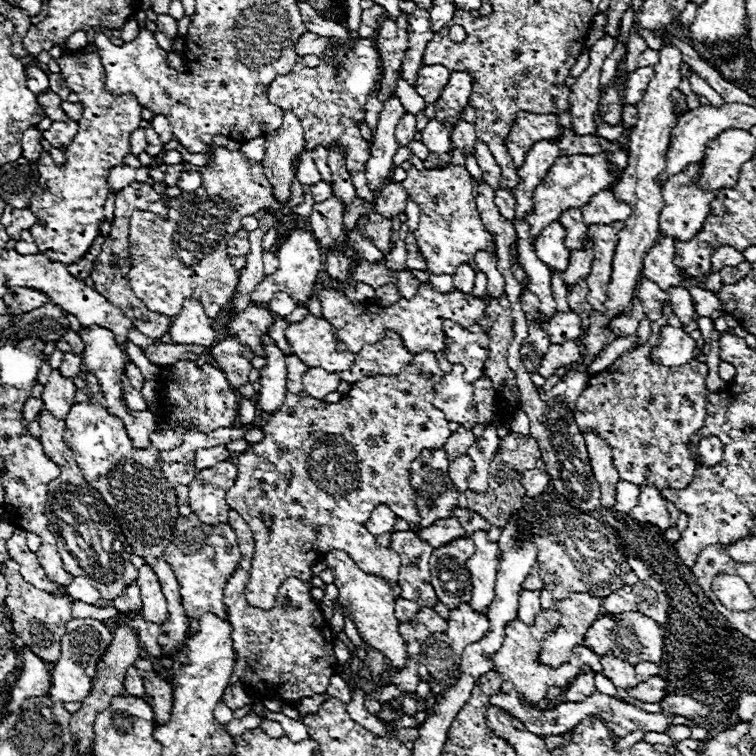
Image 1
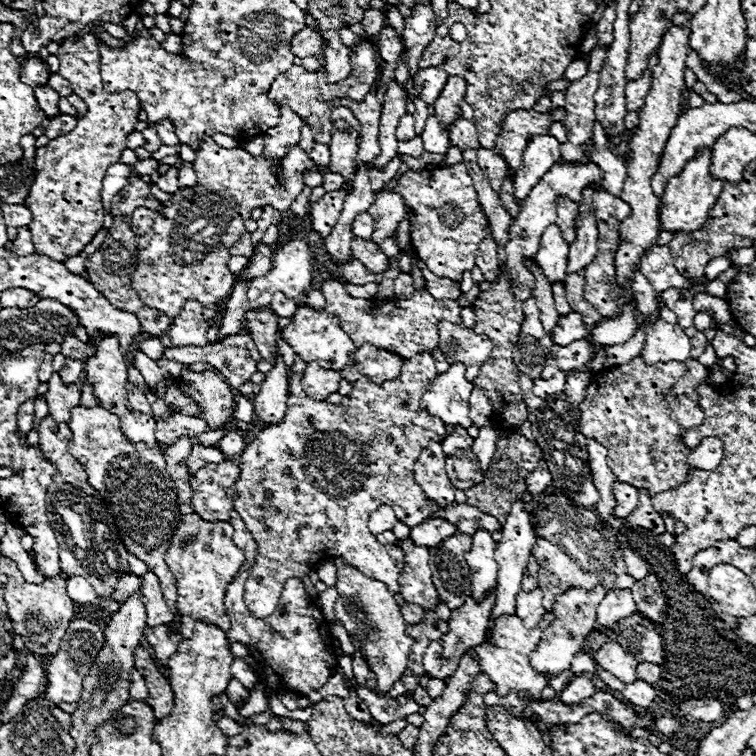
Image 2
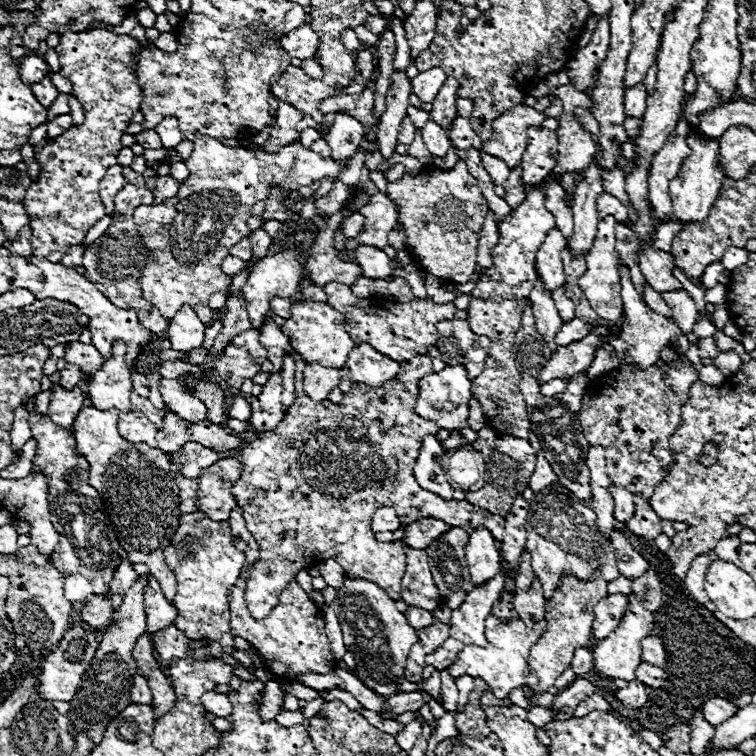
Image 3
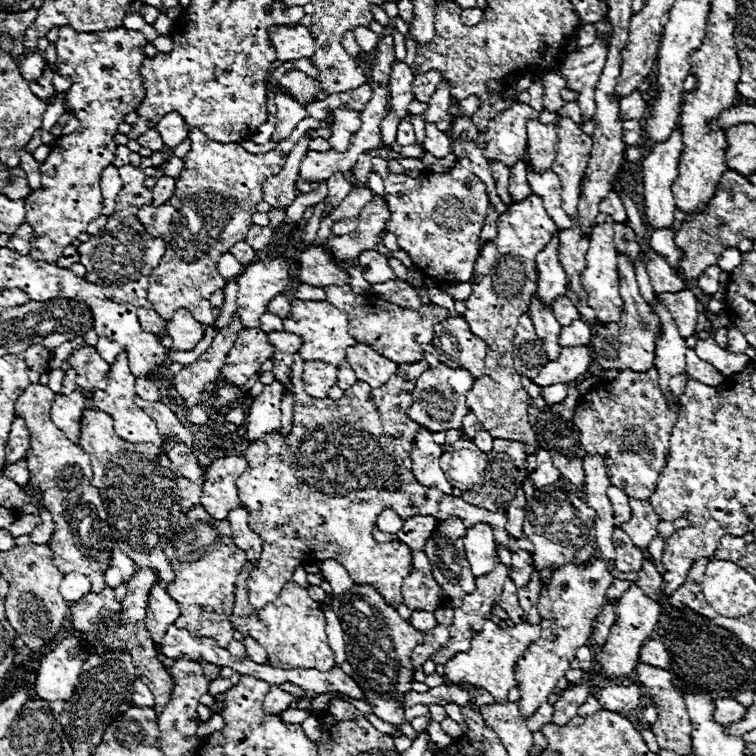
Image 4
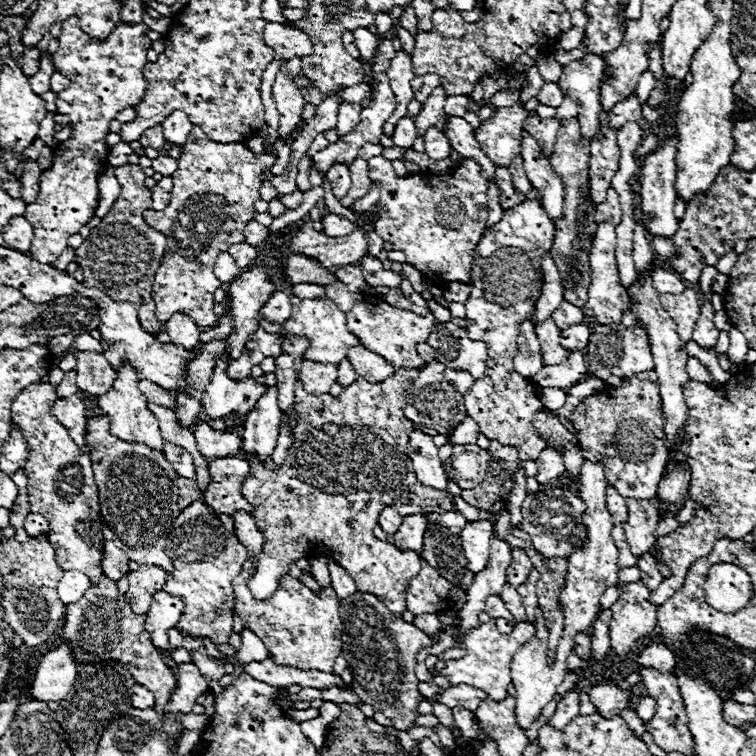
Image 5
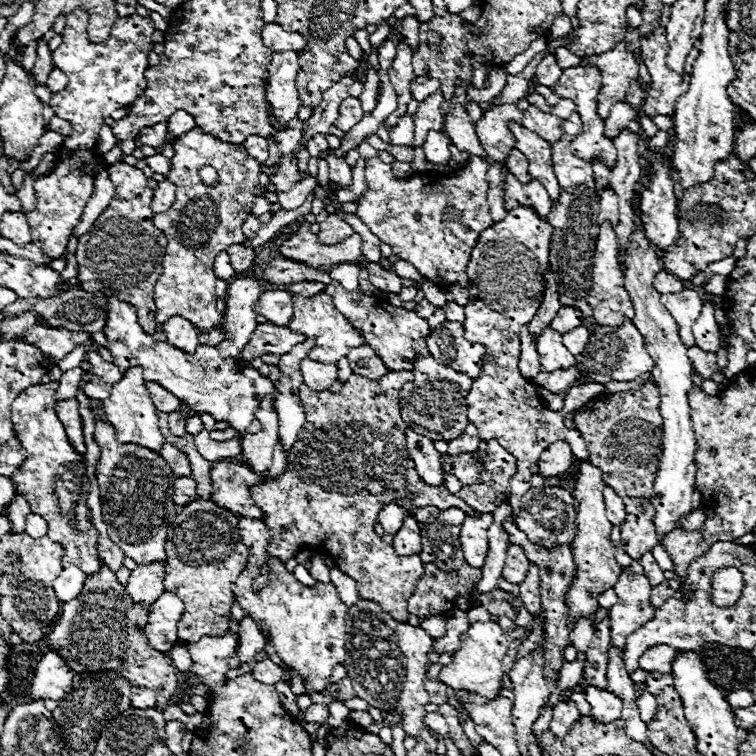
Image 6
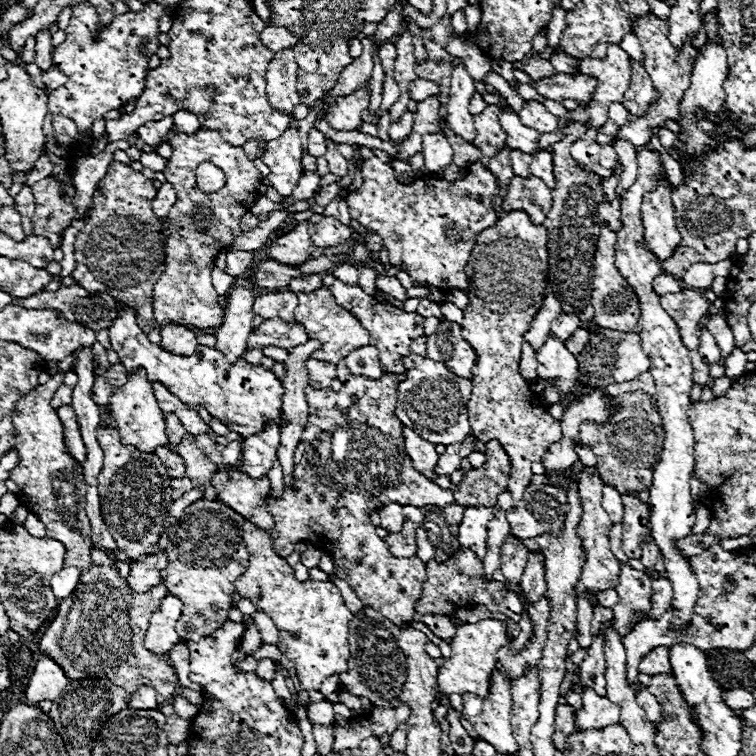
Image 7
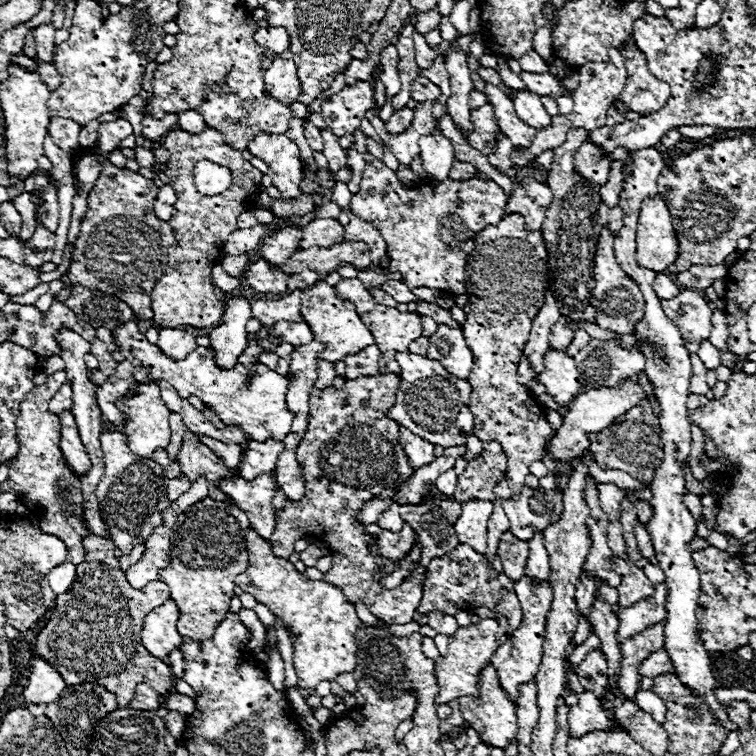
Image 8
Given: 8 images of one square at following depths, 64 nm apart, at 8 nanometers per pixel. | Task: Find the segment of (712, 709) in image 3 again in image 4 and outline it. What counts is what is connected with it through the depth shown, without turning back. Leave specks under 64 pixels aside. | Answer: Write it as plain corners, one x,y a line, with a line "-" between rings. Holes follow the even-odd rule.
718,698
716,700
716,714
714,714
714,720
718,720
720,724
732,724
732,722
738,722
744,718
746,714
746,706
738,704
736,700
730,700
730,698

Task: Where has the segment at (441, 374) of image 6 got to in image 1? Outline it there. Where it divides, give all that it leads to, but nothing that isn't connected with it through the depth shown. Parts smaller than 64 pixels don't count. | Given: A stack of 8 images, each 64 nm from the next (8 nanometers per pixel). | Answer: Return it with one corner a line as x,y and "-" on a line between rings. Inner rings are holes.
452,364
452,370
434,386
432,406
442,410
448,422
458,422
466,430
476,426
476,410
472,404
472,384
464,378
464,366

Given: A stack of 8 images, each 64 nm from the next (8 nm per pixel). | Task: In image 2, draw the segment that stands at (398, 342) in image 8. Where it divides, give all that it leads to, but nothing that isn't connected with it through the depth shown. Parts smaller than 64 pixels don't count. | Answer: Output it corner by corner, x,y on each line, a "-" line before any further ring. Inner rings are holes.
338,280
322,282
322,294
326,296
326,310
334,312
340,318
344,332
354,340
354,346
360,348
364,342
374,344
376,348
392,350
402,358
414,358
420,352
432,352
438,348
438,322
440,320
460,320
460,306
458,300
434,300
426,290
416,292
410,300
364,300
352,298
346,294
346,286

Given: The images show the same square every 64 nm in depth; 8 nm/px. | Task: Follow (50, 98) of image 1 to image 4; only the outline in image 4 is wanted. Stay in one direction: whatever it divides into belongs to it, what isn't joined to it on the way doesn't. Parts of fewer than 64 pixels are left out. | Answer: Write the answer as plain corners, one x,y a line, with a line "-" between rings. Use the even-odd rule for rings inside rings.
46,66
46,68
44,68
44,72
42,72
42,76
30,82
30,88
32,88
32,92
34,92
38,98
42,98
44,102
46,102
46,98
48,98
50,94
54,94
52,76
54,76
54,68

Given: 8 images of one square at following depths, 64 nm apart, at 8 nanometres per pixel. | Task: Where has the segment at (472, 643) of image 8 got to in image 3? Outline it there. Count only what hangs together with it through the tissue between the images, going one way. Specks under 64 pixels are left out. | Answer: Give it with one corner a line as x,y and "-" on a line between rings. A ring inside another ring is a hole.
498,618
486,620
486,646
470,646
464,648
462,652
458,652
456,660
452,666
448,666
448,674
452,678
460,678
460,676
472,676
472,678
482,678
488,686
488,690
496,696
496,698
506,698
510,694
510,690
524,686
524,684
538,684
538,678
534,674
530,674
528,666
526,666
526,658
530,652
530,646
534,642
538,642
538,638
544,634
546,622
538,622
536,626
528,628
522,620
510,620
510,624
502,624

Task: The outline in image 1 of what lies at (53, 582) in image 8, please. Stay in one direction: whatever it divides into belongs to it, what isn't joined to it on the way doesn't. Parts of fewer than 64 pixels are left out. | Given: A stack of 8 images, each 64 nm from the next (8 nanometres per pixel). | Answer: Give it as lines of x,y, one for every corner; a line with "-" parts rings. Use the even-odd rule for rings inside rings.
78,576
72,580
70,586
66,586
66,592
74,598
74,600
80,600
80,602
86,602
86,604
96,604
100,600
100,594
98,590
90,584
90,580

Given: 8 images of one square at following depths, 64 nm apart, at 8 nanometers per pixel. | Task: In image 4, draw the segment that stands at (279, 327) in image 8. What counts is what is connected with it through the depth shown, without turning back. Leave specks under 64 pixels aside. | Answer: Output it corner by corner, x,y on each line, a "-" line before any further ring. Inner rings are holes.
260,328
242,330
236,346
228,352
220,376
232,384
246,384
248,378
258,372
258,366
266,358
272,358
274,346
268,342
268,334

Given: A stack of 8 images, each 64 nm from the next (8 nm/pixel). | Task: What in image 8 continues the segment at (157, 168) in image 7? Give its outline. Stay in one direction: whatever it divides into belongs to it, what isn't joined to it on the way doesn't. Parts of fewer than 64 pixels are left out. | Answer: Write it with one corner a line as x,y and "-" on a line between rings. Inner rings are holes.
136,146
134,152
136,152
134,160
136,160
140,166
150,168
150,166
154,164
154,154
152,154
152,150
148,150
148,148
144,148
144,146

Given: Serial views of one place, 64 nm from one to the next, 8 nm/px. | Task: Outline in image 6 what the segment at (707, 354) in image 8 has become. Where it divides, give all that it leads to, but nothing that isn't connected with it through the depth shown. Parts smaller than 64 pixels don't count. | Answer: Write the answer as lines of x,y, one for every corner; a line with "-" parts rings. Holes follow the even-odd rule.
706,302
702,316
694,322
694,336
696,336
696,346
702,348
704,352
716,354
720,350
720,334
714,318
714,306
710,302

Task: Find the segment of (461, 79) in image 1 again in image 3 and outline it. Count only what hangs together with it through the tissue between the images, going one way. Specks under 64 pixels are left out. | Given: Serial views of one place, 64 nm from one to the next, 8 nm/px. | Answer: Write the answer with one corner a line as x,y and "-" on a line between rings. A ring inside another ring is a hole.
446,78
438,96
434,96
434,100
432,100
432,110
428,112
430,120
434,120
436,124
440,124
446,130
450,128
452,120
458,116
458,112
456,112
456,100
458,100
456,90
458,90
458,82
454,78

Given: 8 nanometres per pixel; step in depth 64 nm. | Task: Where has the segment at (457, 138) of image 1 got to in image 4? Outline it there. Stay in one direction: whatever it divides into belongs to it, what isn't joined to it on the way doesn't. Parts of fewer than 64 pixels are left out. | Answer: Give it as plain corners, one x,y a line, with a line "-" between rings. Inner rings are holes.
460,116
460,118
454,120
454,124
452,124
452,134
458,134
458,132
462,132
462,130
466,130
472,140
476,140
478,130
476,130
476,126
474,126
474,122
472,122
470,116

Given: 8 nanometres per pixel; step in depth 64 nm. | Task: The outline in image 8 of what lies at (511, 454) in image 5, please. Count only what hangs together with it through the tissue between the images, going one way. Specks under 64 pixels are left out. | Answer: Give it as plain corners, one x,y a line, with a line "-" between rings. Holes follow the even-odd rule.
484,442
484,450
468,462
466,470
458,476
458,486
454,492
454,500
458,500
460,504
464,504
470,498
478,498
478,500
494,500
494,486
496,482
506,474
506,456
500,448
498,442

